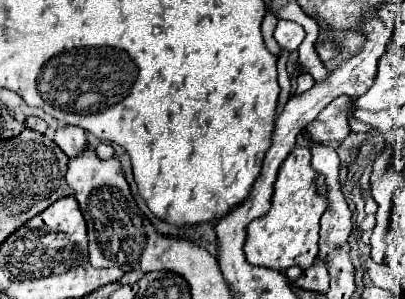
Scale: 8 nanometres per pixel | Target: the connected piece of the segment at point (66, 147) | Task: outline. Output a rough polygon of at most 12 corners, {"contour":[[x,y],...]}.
{"contour":[[59,127],[53,141],[69,159],[89,147],[79,127]]}

